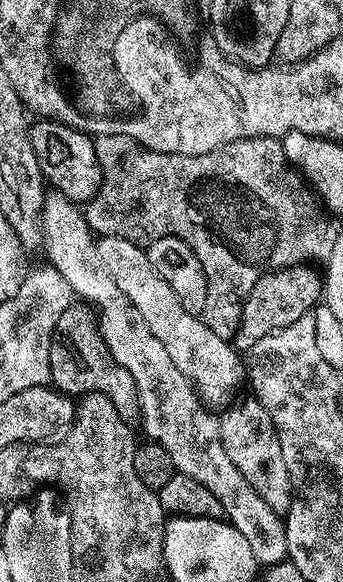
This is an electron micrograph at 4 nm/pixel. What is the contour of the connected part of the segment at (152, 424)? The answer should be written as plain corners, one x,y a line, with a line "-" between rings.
52,195
44,197
44,208
41,211
41,230
44,233
43,250
49,254
48,263
57,268
59,274
63,274
63,278
67,278
74,294
95,309
97,328
108,348
108,355
114,363
129,371
135,380
140,404
139,420
141,424
145,423
149,434
148,439
161,444
163,450
167,450
167,454
171,454
171,462
175,462
177,471
195,478
195,482
203,482
203,486
207,486
207,490
211,490
211,494
215,494
215,498
219,498
219,506
223,506
225,511
224,519
233,524
235,530
239,530
239,534
243,534
243,538
247,538
247,543
251,545
251,554
255,554
258,565
270,566
282,563
291,552
285,533
284,519
277,512
271,510
267,506
267,502
263,502
263,498
259,498
259,494
255,494
251,482
247,482
247,478
243,478
243,474
239,474
239,468
235,466
235,462
231,462
231,458
227,458
227,450
223,450
221,441
220,419
198,396
193,388
193,383
184,376
175,363
171,362
171,357
164,350
163,344
149,333
131,302
115,284
115,279
108,272
107,266
100,261
95,233
86,223
82,209
65,196

